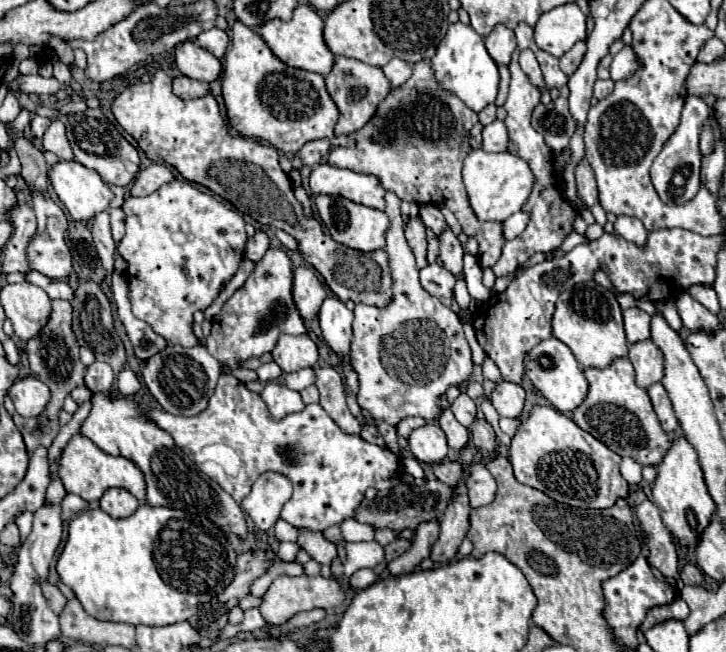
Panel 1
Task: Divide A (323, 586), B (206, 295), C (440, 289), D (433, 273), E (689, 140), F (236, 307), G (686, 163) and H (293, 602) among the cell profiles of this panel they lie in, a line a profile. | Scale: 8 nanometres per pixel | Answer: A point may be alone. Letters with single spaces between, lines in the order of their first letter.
A H
B
C D
E G
F

